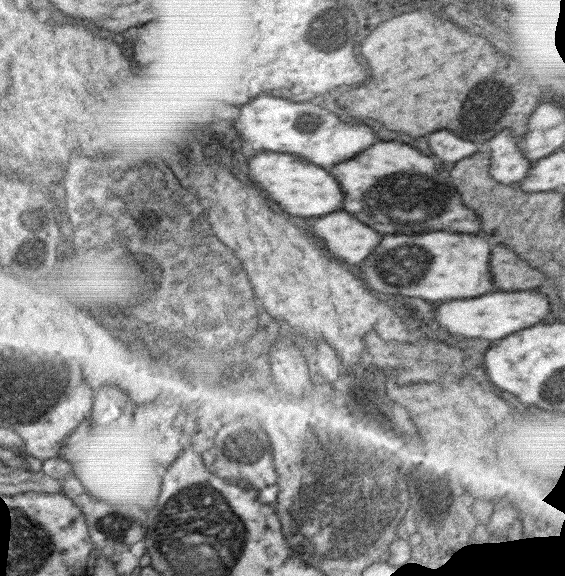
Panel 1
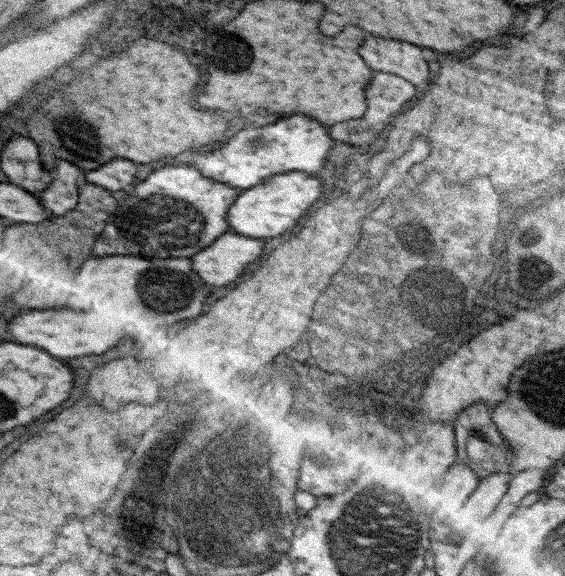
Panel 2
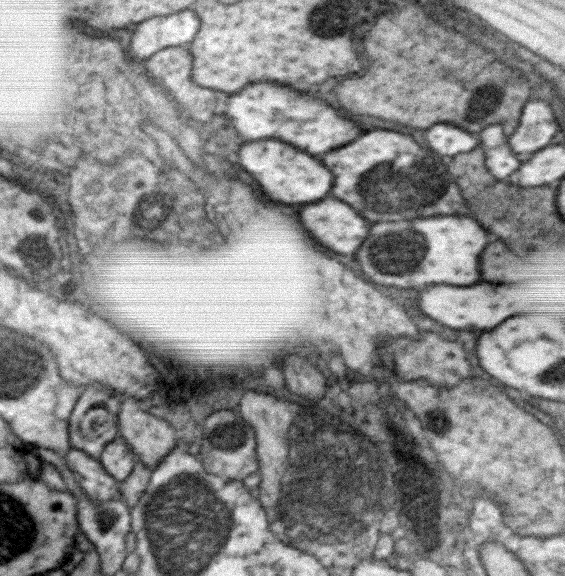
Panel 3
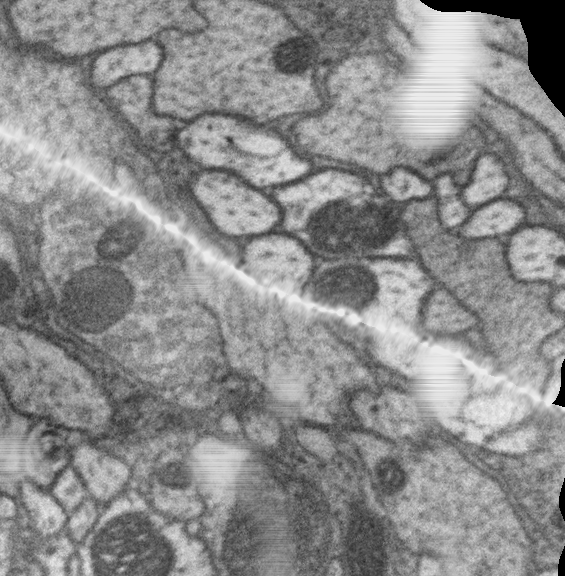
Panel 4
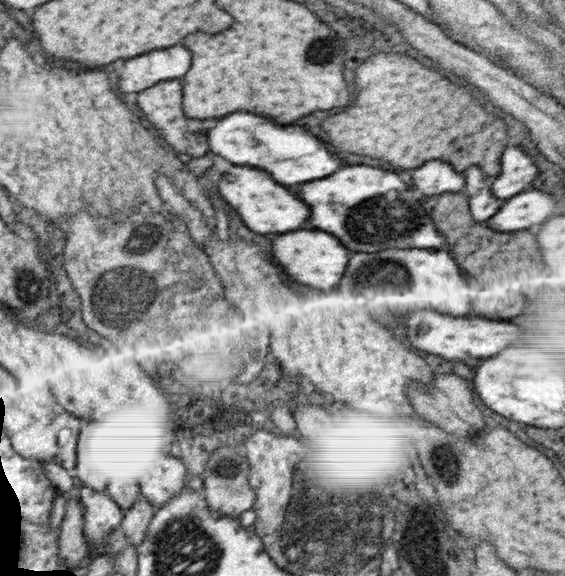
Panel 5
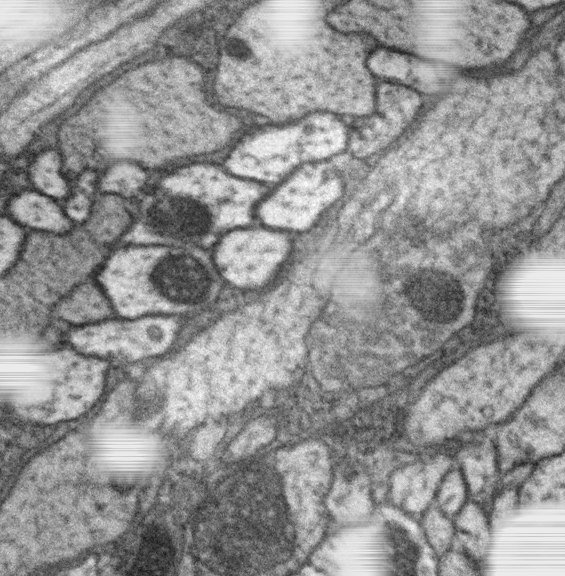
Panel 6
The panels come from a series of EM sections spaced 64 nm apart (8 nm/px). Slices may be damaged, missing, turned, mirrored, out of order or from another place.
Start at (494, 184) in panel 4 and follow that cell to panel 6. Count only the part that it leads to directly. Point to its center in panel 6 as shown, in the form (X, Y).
(45, 168)

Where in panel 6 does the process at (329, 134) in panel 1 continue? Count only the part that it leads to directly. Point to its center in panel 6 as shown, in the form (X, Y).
(266, 154)

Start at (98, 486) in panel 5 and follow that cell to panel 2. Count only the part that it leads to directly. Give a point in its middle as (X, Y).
(475, 422)

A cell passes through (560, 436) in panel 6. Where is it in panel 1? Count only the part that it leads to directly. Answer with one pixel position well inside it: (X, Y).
(35, 388)

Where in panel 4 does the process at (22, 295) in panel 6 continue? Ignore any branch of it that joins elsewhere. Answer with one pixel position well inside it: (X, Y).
(515, 318)

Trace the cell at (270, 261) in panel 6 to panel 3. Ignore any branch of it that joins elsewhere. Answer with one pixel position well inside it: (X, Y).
(332, 223)

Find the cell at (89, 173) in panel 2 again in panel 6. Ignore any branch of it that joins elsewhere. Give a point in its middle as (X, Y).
(125, 179)

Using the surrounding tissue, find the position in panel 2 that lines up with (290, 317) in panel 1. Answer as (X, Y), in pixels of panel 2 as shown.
(274, 339)

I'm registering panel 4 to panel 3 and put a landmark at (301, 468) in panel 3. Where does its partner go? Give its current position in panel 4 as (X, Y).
(251, 507)

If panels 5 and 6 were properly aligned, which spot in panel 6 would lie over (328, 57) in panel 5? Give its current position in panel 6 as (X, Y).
(226, 55)

